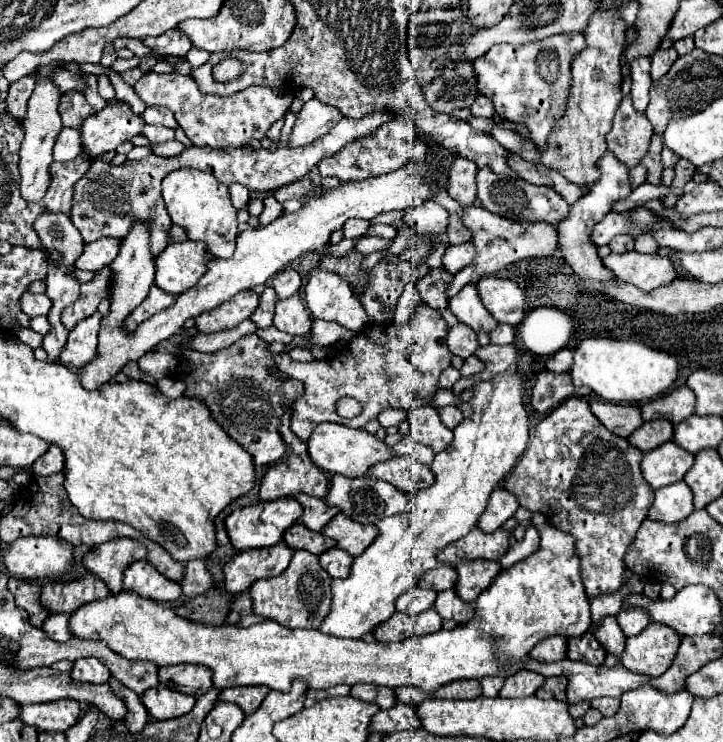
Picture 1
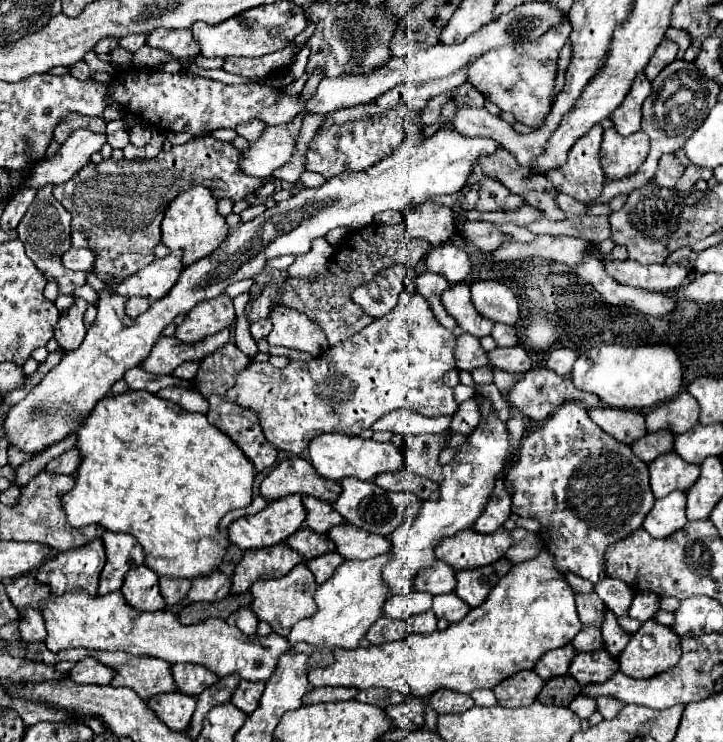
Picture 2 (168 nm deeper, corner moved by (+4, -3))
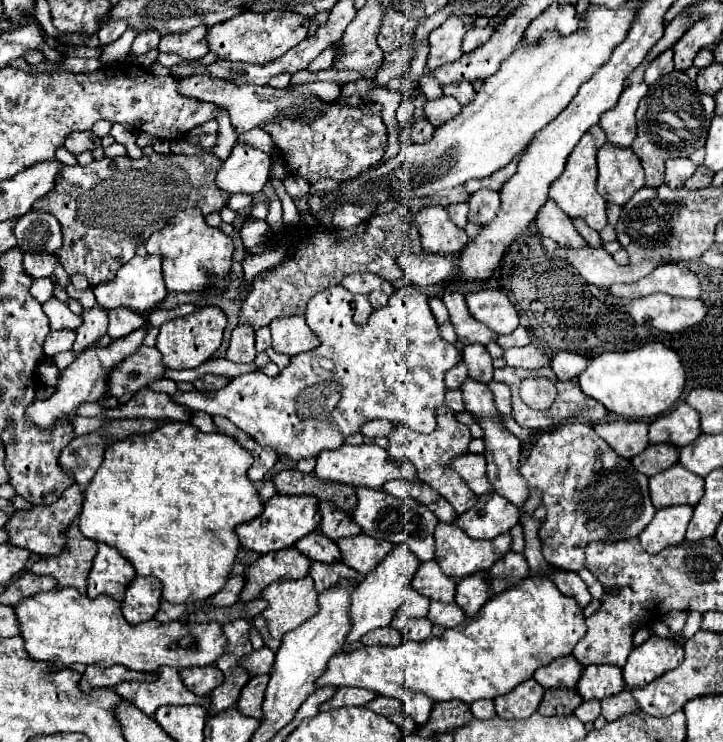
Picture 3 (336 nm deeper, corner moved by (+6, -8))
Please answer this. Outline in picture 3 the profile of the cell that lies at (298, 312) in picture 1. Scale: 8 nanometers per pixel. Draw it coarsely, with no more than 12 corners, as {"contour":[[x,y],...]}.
{"contour":[[304,316],[270,324],[272,348],[286,356],[320,346]]}

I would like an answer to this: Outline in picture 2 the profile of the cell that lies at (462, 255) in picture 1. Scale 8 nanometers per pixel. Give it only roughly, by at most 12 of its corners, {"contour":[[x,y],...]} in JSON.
{"contour":[[450,243],[430,251],[428,271],[450,285],[470,273],[466,251]]}

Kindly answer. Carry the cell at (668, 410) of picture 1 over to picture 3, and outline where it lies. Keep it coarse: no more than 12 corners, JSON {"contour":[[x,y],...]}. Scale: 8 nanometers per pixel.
{"contour":[[686,402],[650,422],[650,442],[678,448],[700,436],[700,416]]}

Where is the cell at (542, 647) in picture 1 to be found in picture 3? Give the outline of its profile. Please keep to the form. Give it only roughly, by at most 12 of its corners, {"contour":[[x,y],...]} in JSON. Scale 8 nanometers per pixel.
{"contour":[[556,658],[534,672],[544,688],[574,688],[582,664]]}

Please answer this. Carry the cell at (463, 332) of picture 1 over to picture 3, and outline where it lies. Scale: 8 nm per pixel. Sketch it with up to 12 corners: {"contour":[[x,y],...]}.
{"contour":[[468,344],[462,360],[468,376],[492,380],[492,358],[480,344]]}

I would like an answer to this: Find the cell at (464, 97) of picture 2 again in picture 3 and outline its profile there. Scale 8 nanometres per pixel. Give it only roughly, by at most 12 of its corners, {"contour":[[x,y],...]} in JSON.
{"contour":[[470,82],[442,88],[462,104],[470,104],[476,96]]}

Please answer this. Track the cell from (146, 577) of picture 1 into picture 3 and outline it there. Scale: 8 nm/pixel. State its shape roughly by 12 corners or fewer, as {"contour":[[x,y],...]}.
{"contour":[[136,576],[122,600],[130,624],[154,618],[160,582]]}

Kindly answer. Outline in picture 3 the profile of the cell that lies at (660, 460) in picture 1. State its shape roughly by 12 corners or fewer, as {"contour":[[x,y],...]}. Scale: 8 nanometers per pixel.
{"contour":[[682,464],[650,476],[656,508],[690,504],[704,478]]}

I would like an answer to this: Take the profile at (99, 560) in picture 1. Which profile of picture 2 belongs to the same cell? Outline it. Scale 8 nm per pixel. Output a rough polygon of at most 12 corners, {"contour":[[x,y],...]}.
{"contour":[[106,531],[98,595],[120,591],[124,575],[144,563],[132,535]]}

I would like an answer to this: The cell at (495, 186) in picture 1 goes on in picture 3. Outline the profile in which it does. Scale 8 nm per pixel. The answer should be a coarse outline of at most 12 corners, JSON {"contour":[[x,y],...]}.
{"contour":[[482,188],[470,196],[468,220],[486,224],[500,210],[500,194]]}

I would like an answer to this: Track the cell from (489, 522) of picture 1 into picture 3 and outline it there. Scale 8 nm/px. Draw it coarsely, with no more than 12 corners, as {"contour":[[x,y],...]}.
{"contour":[[494,490],[456,518],[470,538],[496,538],[518,508]]}

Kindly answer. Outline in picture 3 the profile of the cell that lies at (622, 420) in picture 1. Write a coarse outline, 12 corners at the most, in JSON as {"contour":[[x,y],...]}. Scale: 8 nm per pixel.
{"contour":[[598,422],[608,446],[634,458],[648,446],[648,422]]}

